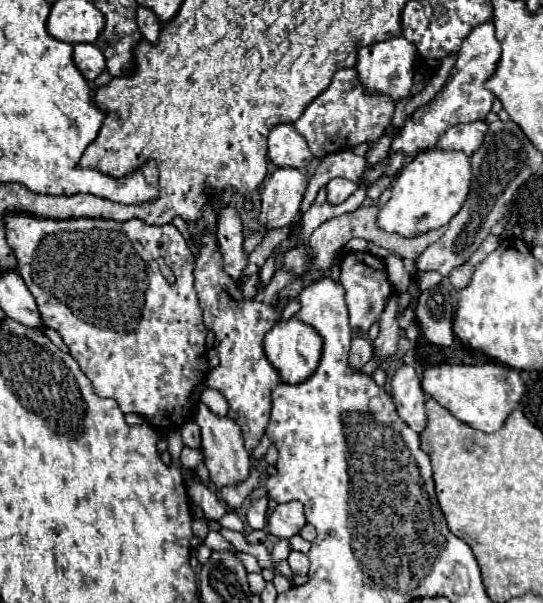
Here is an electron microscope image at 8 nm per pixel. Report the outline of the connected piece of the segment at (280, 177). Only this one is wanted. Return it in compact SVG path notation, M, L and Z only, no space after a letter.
M278 168L262 186L260 224L264 230L300 222L300 202L308 188L308 178L298 168Z

